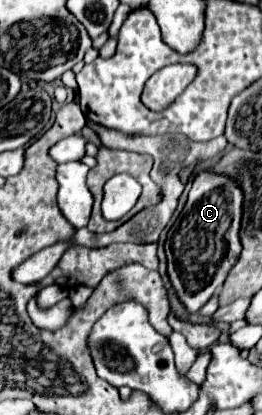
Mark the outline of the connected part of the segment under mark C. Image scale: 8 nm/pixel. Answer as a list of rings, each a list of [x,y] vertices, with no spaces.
[[[210,169],[196,173],[188,201],[176,223],[170,227],[164,245],[170,281],[178,293],[178,299],[190,313],[196,313],[212,297],[216,287],[224,283],[228,271],[238,261],[238,255],[242,251],[238,237],[242,205],[244,193],[236,179],[214,173]]]

